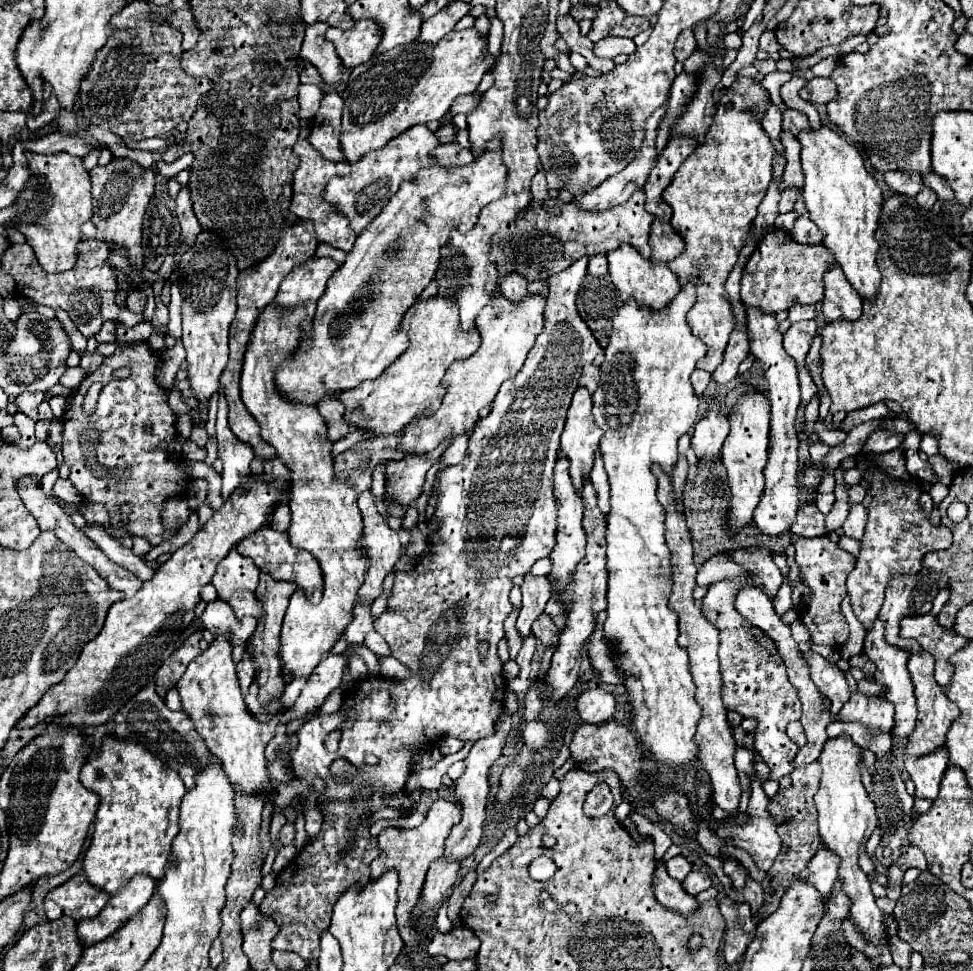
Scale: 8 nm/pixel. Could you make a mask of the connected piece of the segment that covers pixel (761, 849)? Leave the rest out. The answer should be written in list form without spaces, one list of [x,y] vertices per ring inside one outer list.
[[[760,782],[752,784],[752,796],[748,804],[750,822],[744,826],[730,826],[730,824],[718,824],[710,822],[710,828],[720,838],[732,838],[732,844],[738,848],[744,848],[752,858],[758,870],[768,870],[772,862],[776,860],[782,840],[776,832],[776,822],[772,814],[768,812],[768,796],[762,790]]]

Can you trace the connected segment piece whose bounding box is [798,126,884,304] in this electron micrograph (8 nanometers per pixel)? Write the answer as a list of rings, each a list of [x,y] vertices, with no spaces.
[[[822,126],[820,130],[800,132],[798,142],[802,144],[802,194],[810,220],[824,234],[822,244],[834,254],[852,288],[874,304],[880,286],[880,268],[876,264],[880,244],[876,240],[876,230],[884,204],[882,190],[866,170],[858,150],[840,132]]]

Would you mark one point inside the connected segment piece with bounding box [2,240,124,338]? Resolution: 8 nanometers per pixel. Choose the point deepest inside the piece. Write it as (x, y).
(87, 292)

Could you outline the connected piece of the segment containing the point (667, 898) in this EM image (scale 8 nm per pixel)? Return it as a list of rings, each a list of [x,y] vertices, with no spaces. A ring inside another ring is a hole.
[[[664,864],[656,866],[656,878],[654,878],[654,890],[656,890],[656,898],[670,910],[682,914],[682,916],[690,916],[692,912],[698,910],[698,900],[694,896],[690,896],[686,890],[682,890],[682,884],[672,880],[666,872]]]

